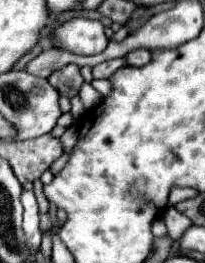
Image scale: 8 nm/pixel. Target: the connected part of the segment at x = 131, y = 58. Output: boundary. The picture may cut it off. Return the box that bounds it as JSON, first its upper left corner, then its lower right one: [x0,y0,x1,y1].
[125,48,151,66]

